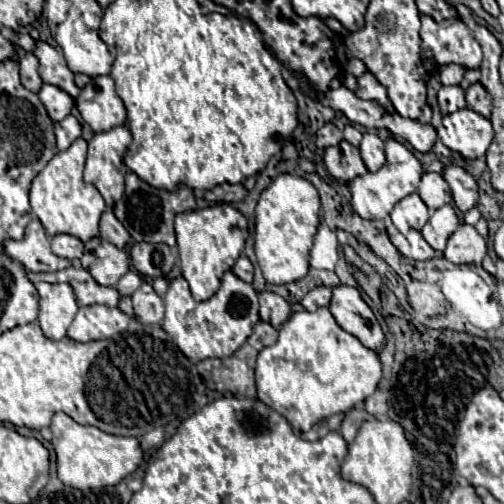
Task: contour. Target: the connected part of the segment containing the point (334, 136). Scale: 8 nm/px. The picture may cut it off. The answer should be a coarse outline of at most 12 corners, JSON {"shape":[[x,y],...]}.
{"shape":[[327,122],[317,132],[317,148],[325,150],[343,140],[343,132]]}

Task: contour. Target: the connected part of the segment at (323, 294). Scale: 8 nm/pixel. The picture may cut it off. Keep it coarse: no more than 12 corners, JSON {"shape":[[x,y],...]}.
{"shape":[[313,288],[301,306],[315,312],[321,306],[329,306],[331,288]]}

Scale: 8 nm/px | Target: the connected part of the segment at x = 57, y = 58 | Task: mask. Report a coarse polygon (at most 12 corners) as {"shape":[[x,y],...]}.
{"shape":[[37,40],[33,54],[39,60],[43,82],[79,94],[75,76],[57,48]]}

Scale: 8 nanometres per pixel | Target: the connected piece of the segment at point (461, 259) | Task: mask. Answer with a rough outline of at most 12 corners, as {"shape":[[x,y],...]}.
{"shape":[[469,224],[447,240],[445,258],[479,266],[485,240]]}

